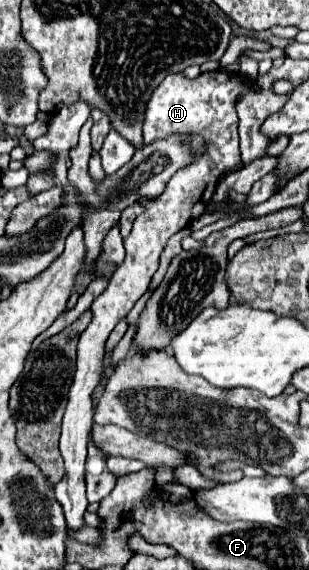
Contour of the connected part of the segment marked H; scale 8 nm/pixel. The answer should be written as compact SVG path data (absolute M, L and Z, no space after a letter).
M214 70L214 72L202 72L196 78L186 78L184 74L168 74L168 78L162 80L162 84L154 90L152 98L146 106L146 120L144 120L144 144L152 144L154 140L168 138L168 136L200 136L204 138L204 152L184 168L180 168L170 182L166 184L166 190L154 198L140 198L140 204L144 206L144 212L134 220L130 236L124 240L126 248L126 260L112 276L108 288L92 302L92 322L88 328L80 334L78 340L78 368L74 374L74 384L68 394L68 406L62 422L62 436L60 436L60 452L64 458L66 474L56 484L56 500L64 506L66 524L72 532L84 528L84 514L88 508L86 498L86 478L84 478L84 460L86 460L86 446L88 446L88 430L92 428L92 392L98 386L100 374L102 374L102 356L104 356L104 344L110 336L112 328L118 324L120 318L124 318L136 300L148 290L150 280L154 272L158 270L158 258L164 250L164 244L170 236L180 232L182 228L190 226L196 218L200 218L210 198L216 190L218 180L226 172L240 170L240 138L238 138L238 114L236 114L236 102L242 94L254 92L254 84L240 76L232 74L228 70Z

